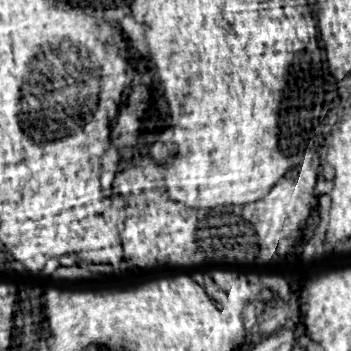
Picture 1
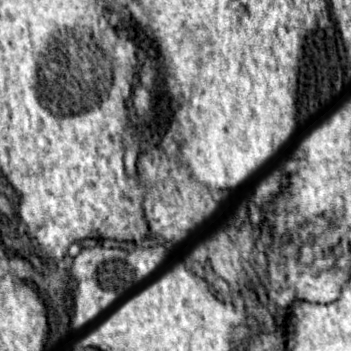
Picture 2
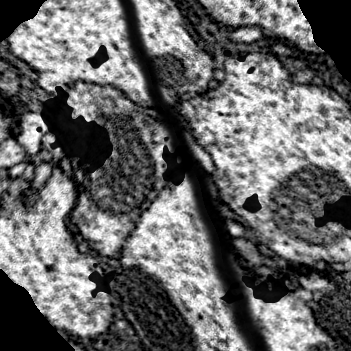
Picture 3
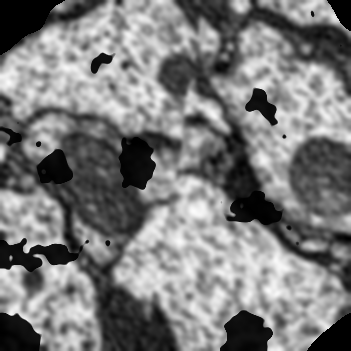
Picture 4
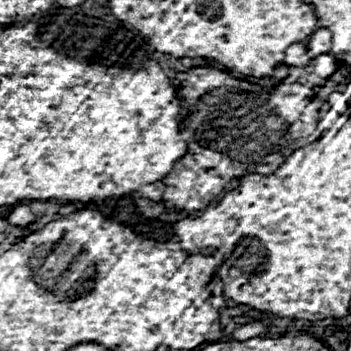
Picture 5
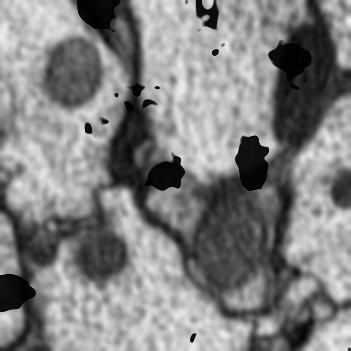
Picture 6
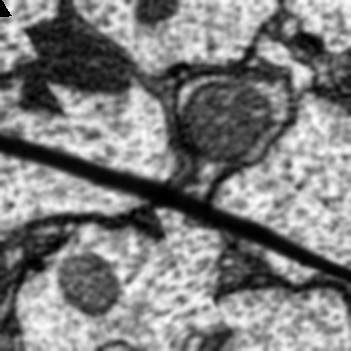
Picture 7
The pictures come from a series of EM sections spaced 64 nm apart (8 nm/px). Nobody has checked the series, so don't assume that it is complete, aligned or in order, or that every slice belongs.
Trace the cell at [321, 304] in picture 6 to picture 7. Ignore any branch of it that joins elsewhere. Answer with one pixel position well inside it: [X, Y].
[289, 28]

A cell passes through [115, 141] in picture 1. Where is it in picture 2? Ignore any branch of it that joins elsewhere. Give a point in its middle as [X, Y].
[142, 98]

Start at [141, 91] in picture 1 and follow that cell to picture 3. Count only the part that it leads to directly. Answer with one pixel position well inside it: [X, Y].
[251, 258]

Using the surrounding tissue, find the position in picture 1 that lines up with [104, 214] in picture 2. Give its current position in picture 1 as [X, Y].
[80, 235]

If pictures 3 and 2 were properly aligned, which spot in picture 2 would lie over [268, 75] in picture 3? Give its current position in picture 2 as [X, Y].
[36, 219]

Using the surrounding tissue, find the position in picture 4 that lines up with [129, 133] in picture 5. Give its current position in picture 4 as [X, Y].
[178, 230]

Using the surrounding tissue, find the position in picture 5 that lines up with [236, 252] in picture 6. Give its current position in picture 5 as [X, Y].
[257, 122]

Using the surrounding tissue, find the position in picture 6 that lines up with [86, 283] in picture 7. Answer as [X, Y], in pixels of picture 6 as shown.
[75, 71]

